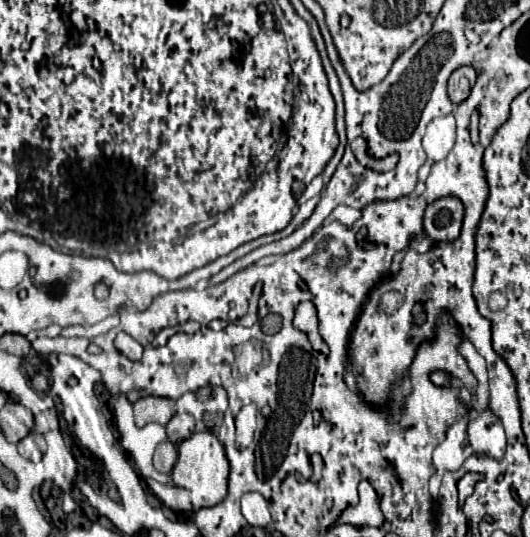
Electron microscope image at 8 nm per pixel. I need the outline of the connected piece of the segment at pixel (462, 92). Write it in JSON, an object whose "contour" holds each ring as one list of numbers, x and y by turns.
{"contour":[[473,67,455,69,449,77,449,97,451,97,451,101,453,103,465,101,473,83,475,83,475,69]]}

